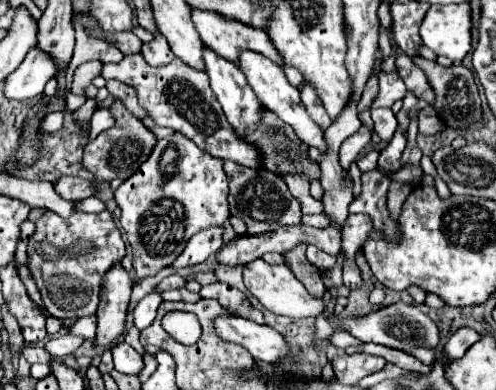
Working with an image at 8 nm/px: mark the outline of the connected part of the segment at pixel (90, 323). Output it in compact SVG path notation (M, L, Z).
M81 317L69 327L69 333L71 335L79 335L83 339L93 339L95 337L95 327L97 327L97 319L95 317Z

